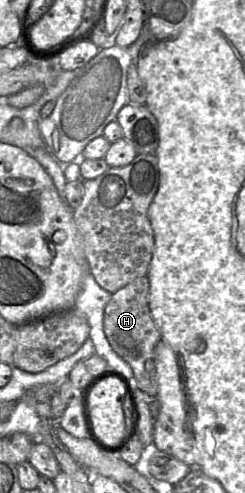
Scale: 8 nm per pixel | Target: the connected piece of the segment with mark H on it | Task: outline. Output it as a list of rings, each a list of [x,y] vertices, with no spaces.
[[[145,275],[113,293],[104,310],[103,329],[113,351],[131,367],[132,383],[148,396],[150,415],[154,425],[160,411],[157,399],[155,349],[161,335],[150,313],[149,287],[149,280]]]

